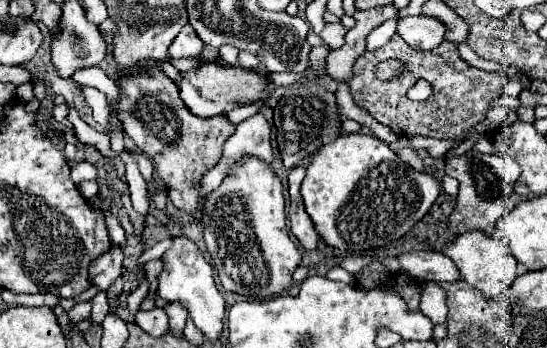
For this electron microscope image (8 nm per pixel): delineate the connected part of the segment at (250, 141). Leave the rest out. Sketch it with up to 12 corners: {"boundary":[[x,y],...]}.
{"boundary":[[260,112],[224,142],[220,162],[202,178],[206,196],[244,154],[272,164],[270,124]]}

